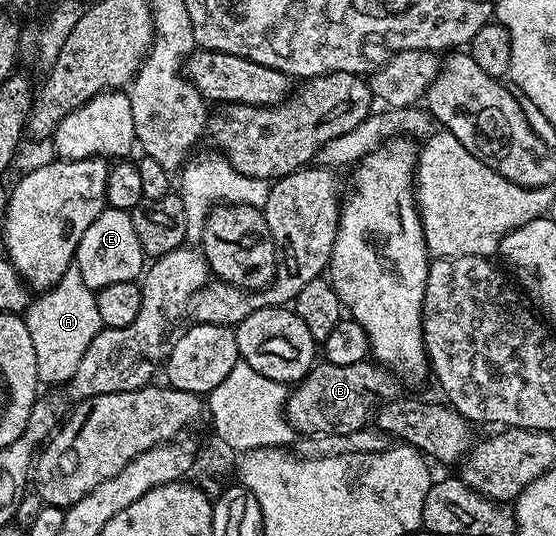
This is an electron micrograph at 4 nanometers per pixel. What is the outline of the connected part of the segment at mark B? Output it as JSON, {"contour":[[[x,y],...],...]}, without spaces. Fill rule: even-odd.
{"contour":[[[321,360],[301,381],[295,382],[284,405],[284,415],[300,435],[358,431],[373,420],[381,405],[401,396],[400,381],[391,369],[371,360],[350,363],[347,367]]]}

